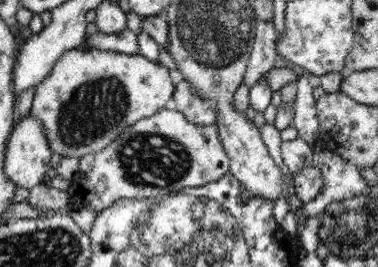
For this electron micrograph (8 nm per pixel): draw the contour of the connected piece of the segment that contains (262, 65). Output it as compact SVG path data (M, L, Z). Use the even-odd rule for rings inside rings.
M258 19L256 25L256 38L252 44L252 52L241 85L245 84L251 89L262 74L273 68L288 68L298 76L303 75L307 78L311 76L308 70L290 63L278 53L278 49L276 49L277 32L274 30L273 20L266 22Z

